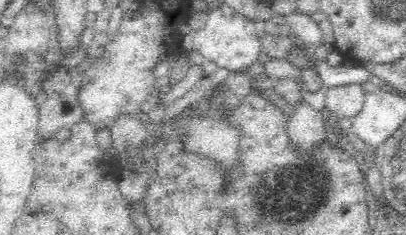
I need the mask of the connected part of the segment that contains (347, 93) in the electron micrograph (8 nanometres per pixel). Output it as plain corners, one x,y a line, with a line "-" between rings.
348,83
329,87
324,110
337,118
358,116
364,110
366,98
373,88
367,84

